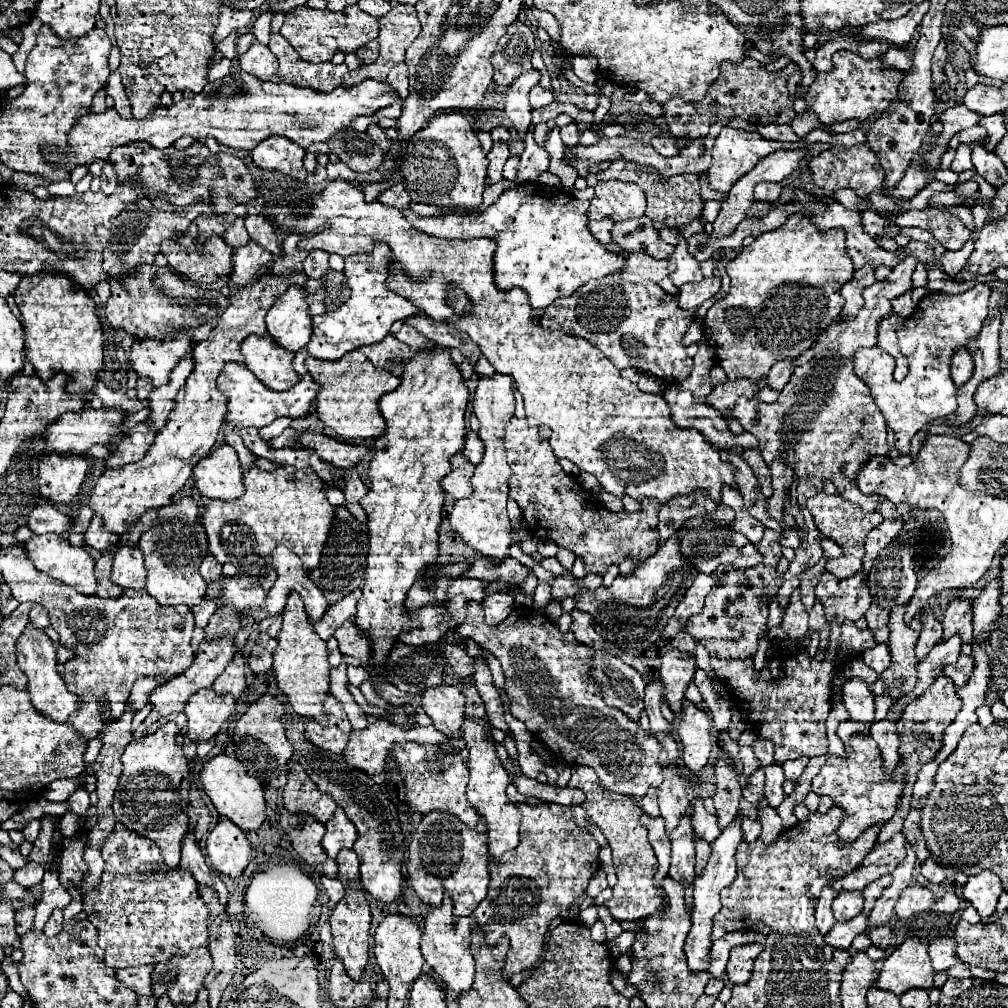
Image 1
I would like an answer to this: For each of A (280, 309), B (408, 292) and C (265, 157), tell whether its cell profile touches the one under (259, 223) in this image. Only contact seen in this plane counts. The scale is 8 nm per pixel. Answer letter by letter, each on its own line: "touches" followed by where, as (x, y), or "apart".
A: apart
B: touches (268, 221)
C: apart

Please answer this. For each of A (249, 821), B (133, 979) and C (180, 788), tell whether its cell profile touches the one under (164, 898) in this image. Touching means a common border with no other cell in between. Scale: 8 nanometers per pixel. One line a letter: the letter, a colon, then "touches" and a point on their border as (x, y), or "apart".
A: apart
B: touches (135, 966)
C: touches (137, 833)

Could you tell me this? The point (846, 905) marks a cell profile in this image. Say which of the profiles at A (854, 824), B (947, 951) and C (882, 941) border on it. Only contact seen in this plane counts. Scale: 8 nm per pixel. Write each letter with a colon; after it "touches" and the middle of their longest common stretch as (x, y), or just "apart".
A: apart
B: apart
C: apart

